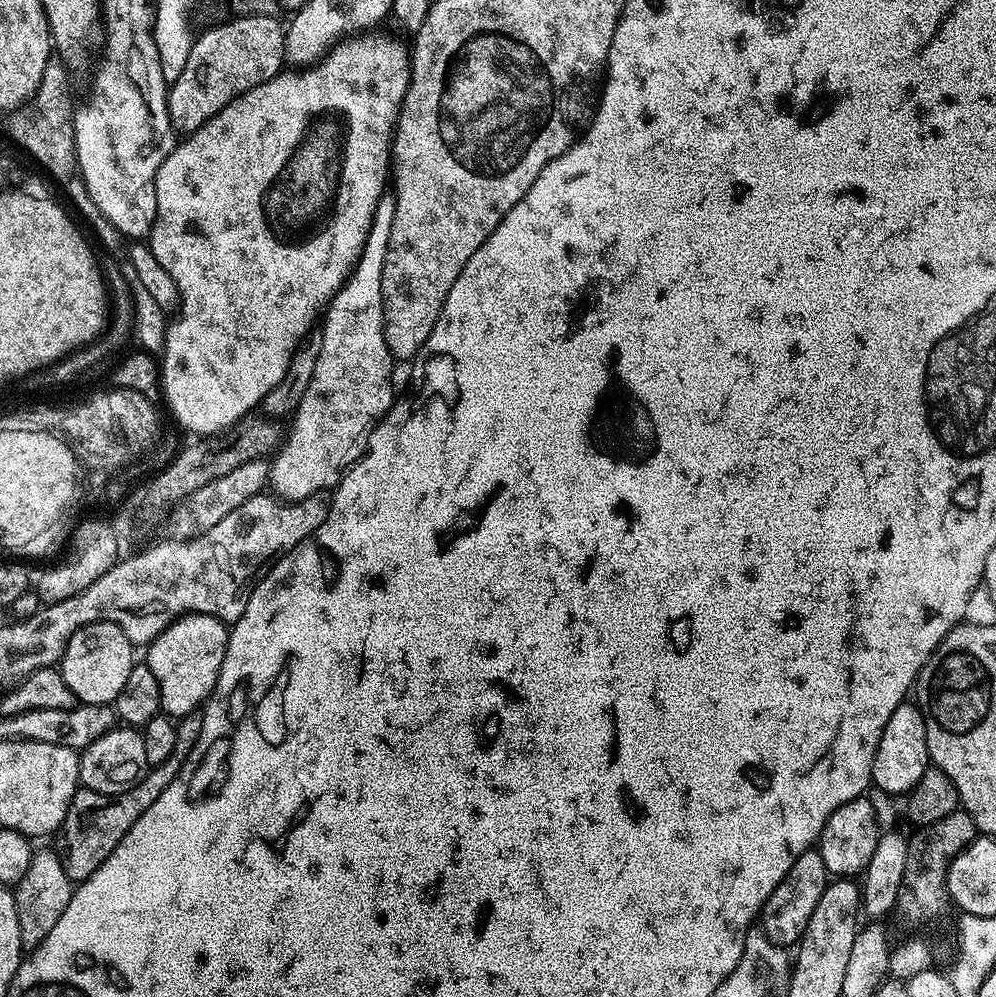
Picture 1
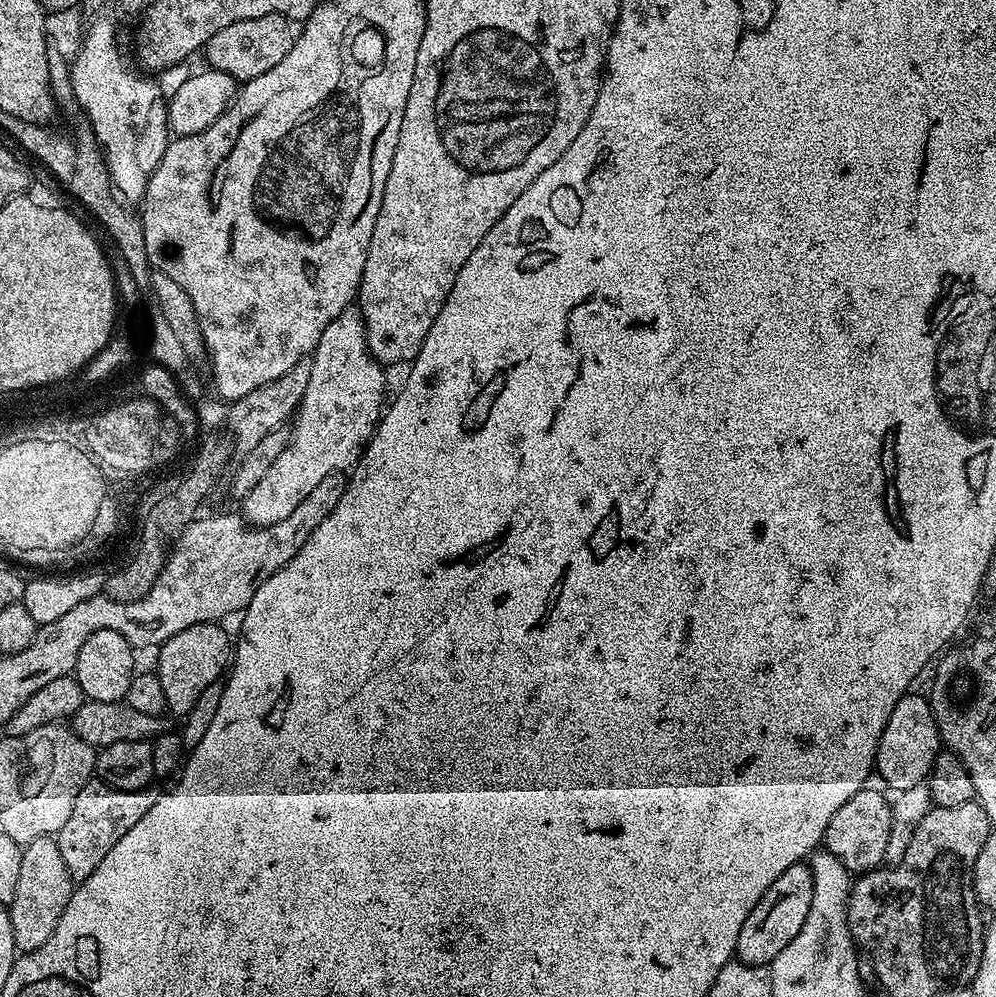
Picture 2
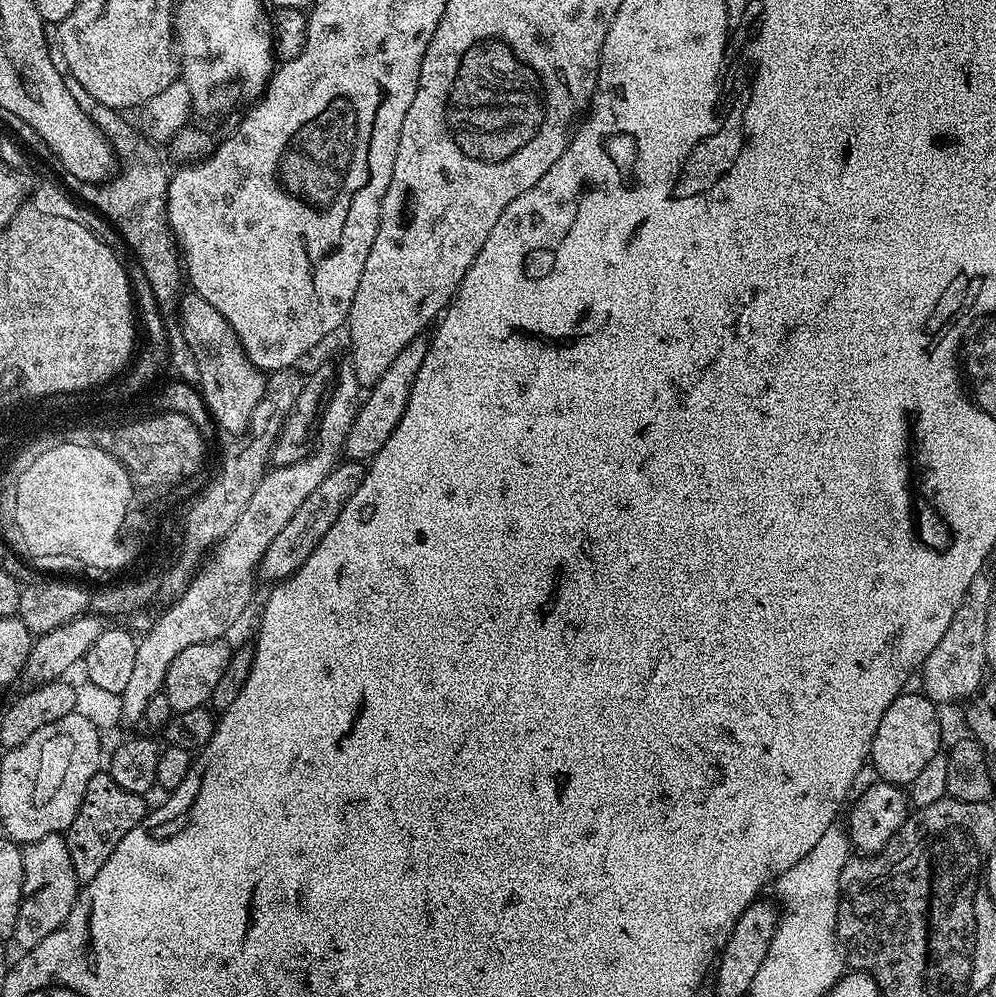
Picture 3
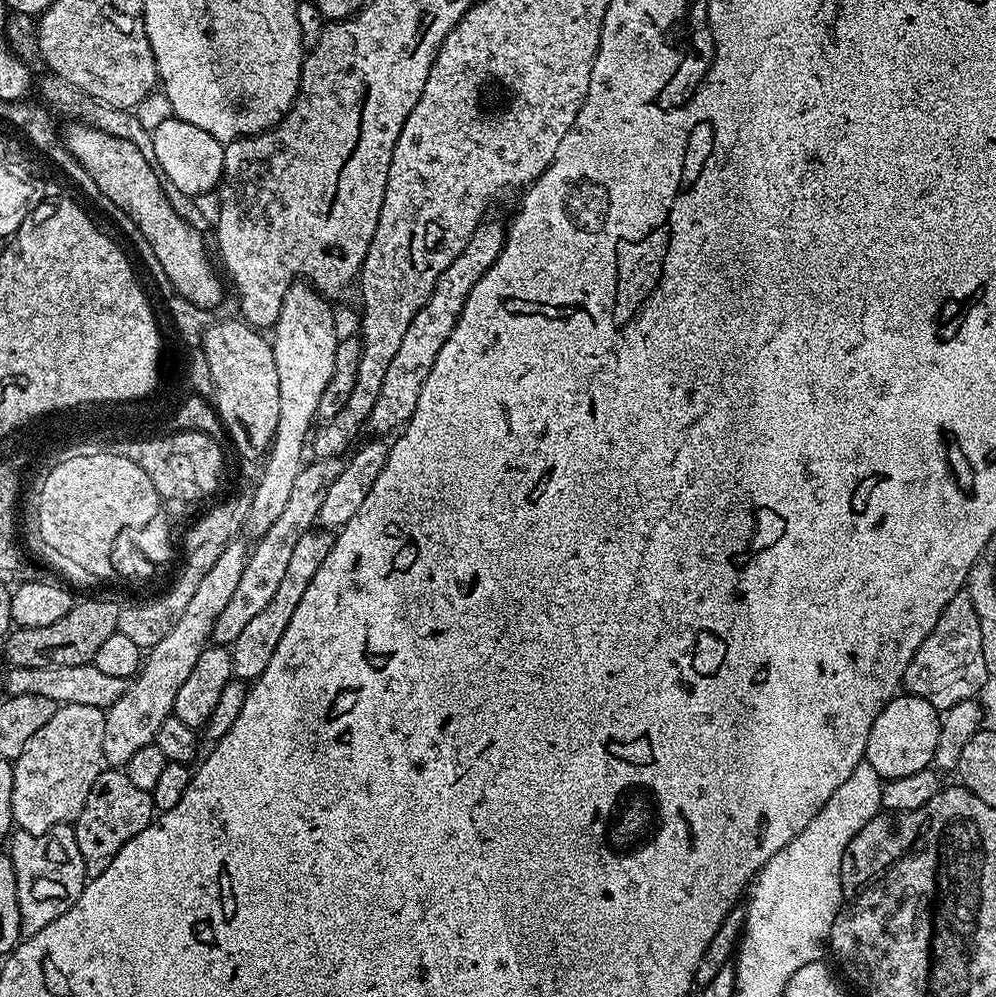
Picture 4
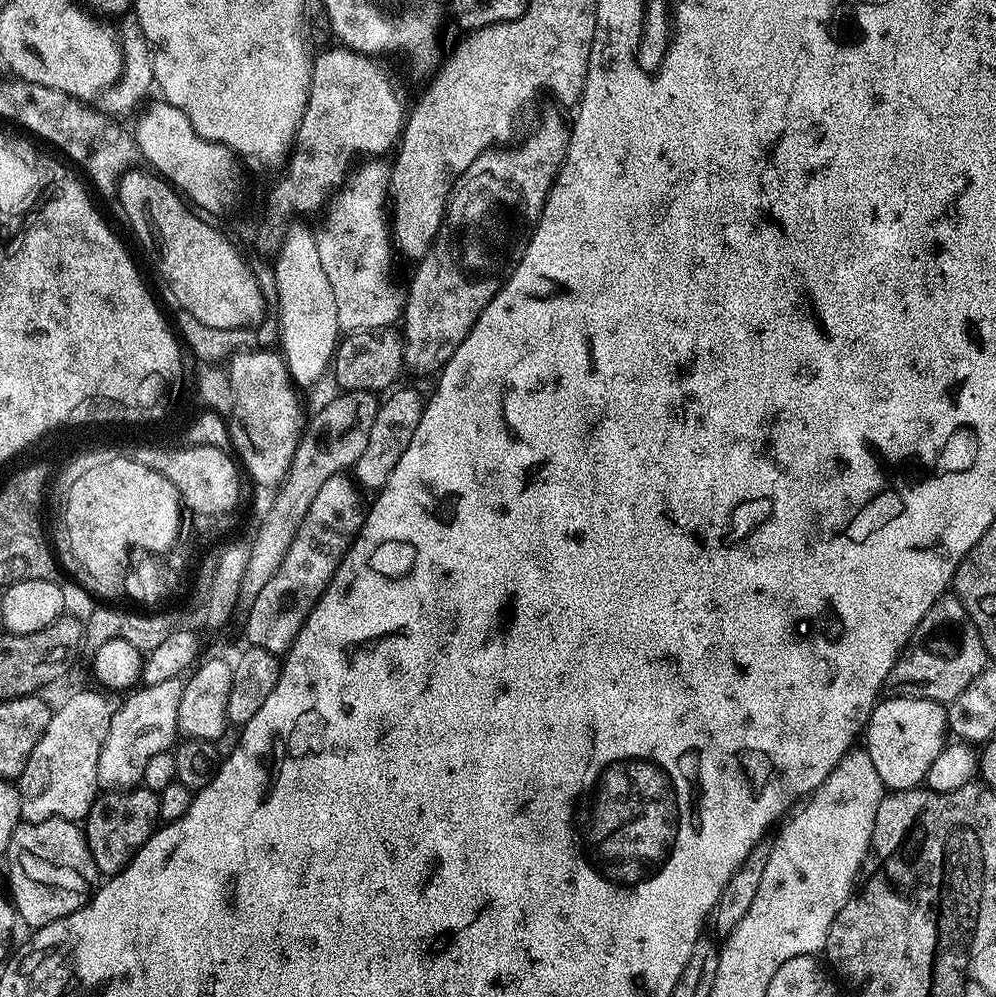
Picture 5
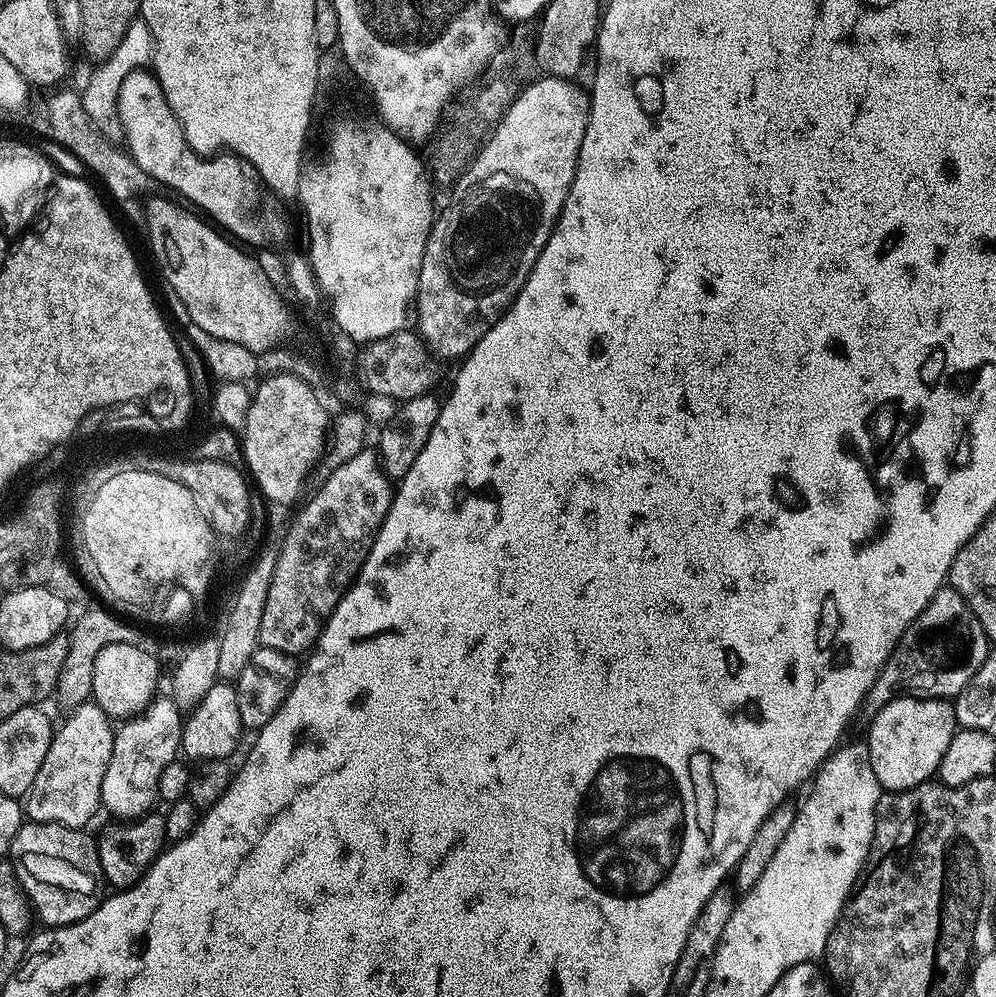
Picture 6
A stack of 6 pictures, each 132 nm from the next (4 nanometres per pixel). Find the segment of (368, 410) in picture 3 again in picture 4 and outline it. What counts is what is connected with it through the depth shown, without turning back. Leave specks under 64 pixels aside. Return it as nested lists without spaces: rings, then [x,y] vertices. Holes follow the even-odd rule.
[[[482,222],[476,227],[470,242],[466,242],[454,262],[450,262],[450,266],[446,266],[446,270],[441,272],[427,302],[418,310],[418,314],[414,314],[410,326],[406,326],[406,334],[403,335],[402,342],[386,369],[386,378],[382,378],[378,402],[374,402],[374,410],[370,410],[368,415],[366,428],[367,431],[372,431],[372,434],[392,431],[395,433],[403,429],[414,414],[414,406],[418,406],[418,394],[422,394],[426,374],[434,370],[434,358],[438,358],[438,350],[446,346],[446,338],[450,338],[470,290],[474,290],[478,278],[482,278],[482,274],[486,274],[486,270],[494,266],[504,245],[505,225],[488,223]],[[318,458],[312,463],[314,464],[310,462],[301,467],[298,478],[294,478],[294,487],[290,490],[290,499],[286,502],[282,514],[278,514],[278,518],[274,518],[274,526],[270,526],[270,530],[266,530],[266,534],[255,541],[256,549],[247,553],[238,590],[230,594],[226,610],[218,614],[212,627],[210,640],[213,645],[230,646],[234,643],[238,634],[242,634],[243,628],[269,604],[270,598],[274,598],[274,590],[278,590],[278,585],[286,574],[286,565],[290,562],[290,553],[294,550],[295,543],[304,531],[313,527],[322,510],[326,490],[334,486],[334,478],[338,478],[338,474],[342,474],[344,469],[343,463],[333,462],[328,458]]]

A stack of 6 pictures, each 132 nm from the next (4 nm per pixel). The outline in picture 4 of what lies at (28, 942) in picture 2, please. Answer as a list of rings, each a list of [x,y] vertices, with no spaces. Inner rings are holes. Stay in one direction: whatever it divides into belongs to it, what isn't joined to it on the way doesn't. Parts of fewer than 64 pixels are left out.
[[[59,824],[37,836],[16,830],[11,833],[11,844],[10,855],[14,874],[20,873],[20,881],[16,885],[24,888],[24,891],[34,889],[46,894],[71,897],[84,889],[86,873],[82,854],[78,854],[76,829],[72,824]]]

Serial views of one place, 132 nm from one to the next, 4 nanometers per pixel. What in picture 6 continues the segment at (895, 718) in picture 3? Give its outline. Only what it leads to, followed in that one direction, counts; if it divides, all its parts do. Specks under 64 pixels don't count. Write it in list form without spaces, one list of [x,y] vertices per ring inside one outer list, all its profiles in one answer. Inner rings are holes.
[[[897,698],[871,717],[866,743],[881,789],[904,792],[927,784],[940,771],[942,754],[958,730],[955,707],[944,698]]]

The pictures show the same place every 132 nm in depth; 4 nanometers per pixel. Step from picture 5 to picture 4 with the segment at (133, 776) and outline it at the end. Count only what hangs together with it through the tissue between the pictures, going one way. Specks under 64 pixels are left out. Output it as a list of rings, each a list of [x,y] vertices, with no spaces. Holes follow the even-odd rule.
[[[194,596],[190,598],[190,606],[178,618],[178,622],[154,647],[147,649],[143,657],[139,672],[129,683],[126,694],[114,702],[104,713],[106,734],[102,738],[104,762],[108,766],[127,766],[130,758],[134,758],[134,750],[153,743],[158,734],[158,726],[166,722],[168,716],[173,715],[172,707],[178,698],[178,690],[182,690],[182,682],[186,682],[190,670],[194,670],[194,662],[209,647],[214,614],[222,610],[230,596]]]

